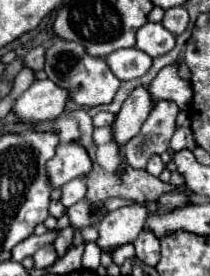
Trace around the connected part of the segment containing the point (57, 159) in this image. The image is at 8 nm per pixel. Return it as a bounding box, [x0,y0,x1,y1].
[46,142,92,188]

